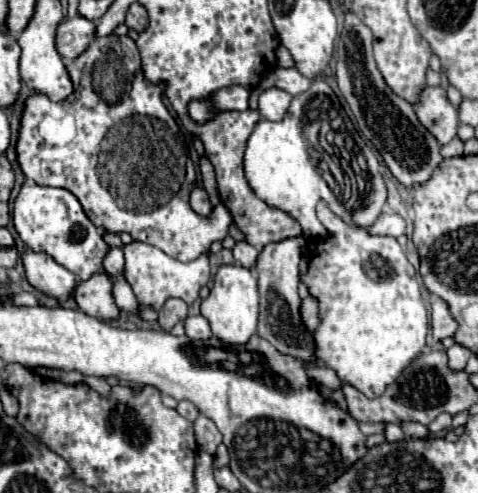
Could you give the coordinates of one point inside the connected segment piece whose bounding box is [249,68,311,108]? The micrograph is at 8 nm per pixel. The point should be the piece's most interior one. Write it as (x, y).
(291, 80)

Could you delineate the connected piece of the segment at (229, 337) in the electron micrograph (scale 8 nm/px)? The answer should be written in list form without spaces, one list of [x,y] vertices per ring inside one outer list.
[[[223,264],[215,274],[213,288],[209,296],[201,302],[201,314],[209,320],[211,330],[219,340],[227,344],[245,344],[251,334],[255,334],[257,314],[259,314],[259,292],[255,274],[241,264]]]

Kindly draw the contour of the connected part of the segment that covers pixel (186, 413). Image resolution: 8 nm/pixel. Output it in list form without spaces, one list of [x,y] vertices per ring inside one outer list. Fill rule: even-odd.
[[[181,400],[181,402],[177,404],[177,412],[179,412],[183,418],[191,420],[191,422],[199,416],[199,408],[197,408],[193,402],[189,402],[189,400]]]

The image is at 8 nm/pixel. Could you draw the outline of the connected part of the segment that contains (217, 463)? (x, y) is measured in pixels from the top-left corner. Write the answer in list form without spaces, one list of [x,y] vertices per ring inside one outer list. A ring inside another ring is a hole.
[[[221,444],[221,446],[217,448],[217,452],[215,452],[215,458],[213,458],[213,468],[217,470],[217,468],[225,468],[225,466],[229,466],[229,452],[227,452],[225,444]]]

